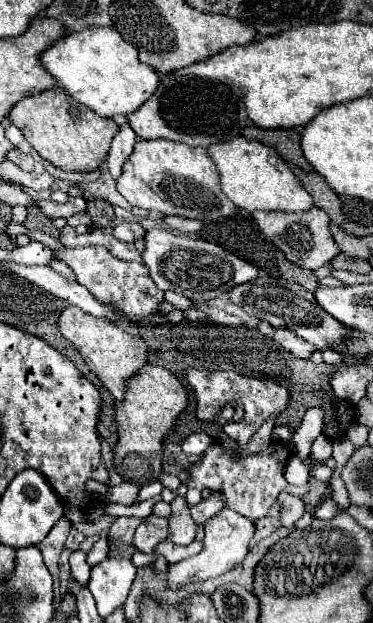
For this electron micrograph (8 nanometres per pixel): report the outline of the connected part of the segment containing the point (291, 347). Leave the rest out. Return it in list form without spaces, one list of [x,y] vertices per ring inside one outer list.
[[[260,321],[258,331],[260,331],[262,335],[270,337],[272,341],[276,341],[278,345],[282,345],[286,351],[290,351],[290,353],[292,353],[294,357],[298,357],[298,359],[310,359],[312,353],[316,351],[316,349],[314,349],[310,343],[306,343],[304,339],[296,337],[294,333],[282,329],[282,327],[272,327],[272,325],[266,323],[266,321]]]

